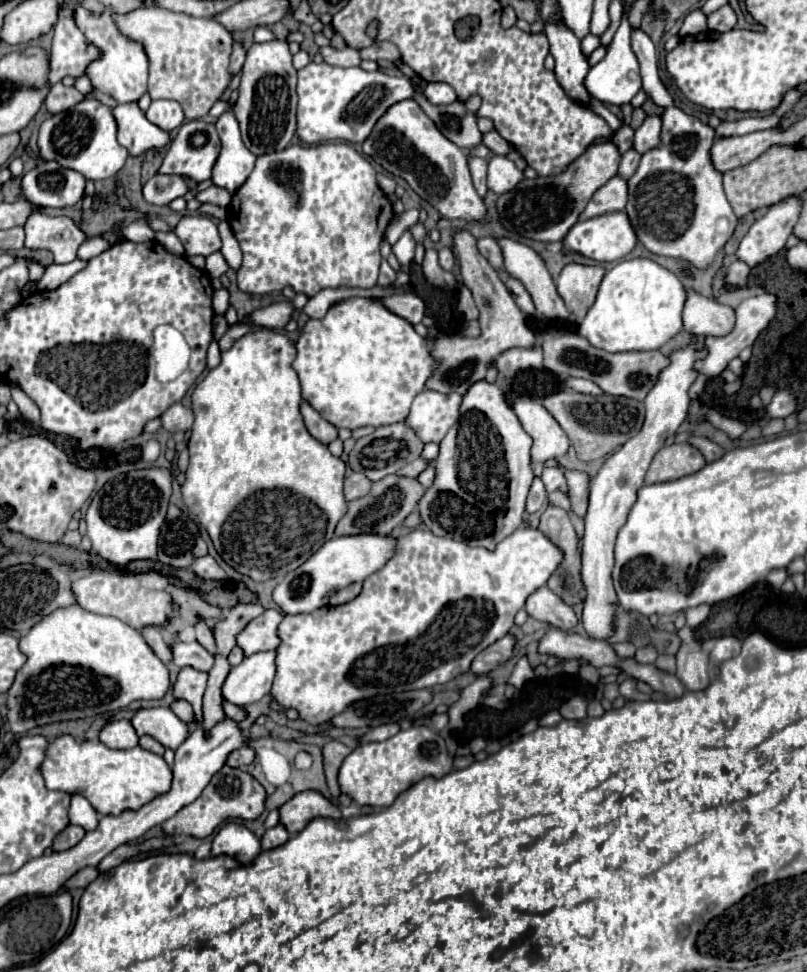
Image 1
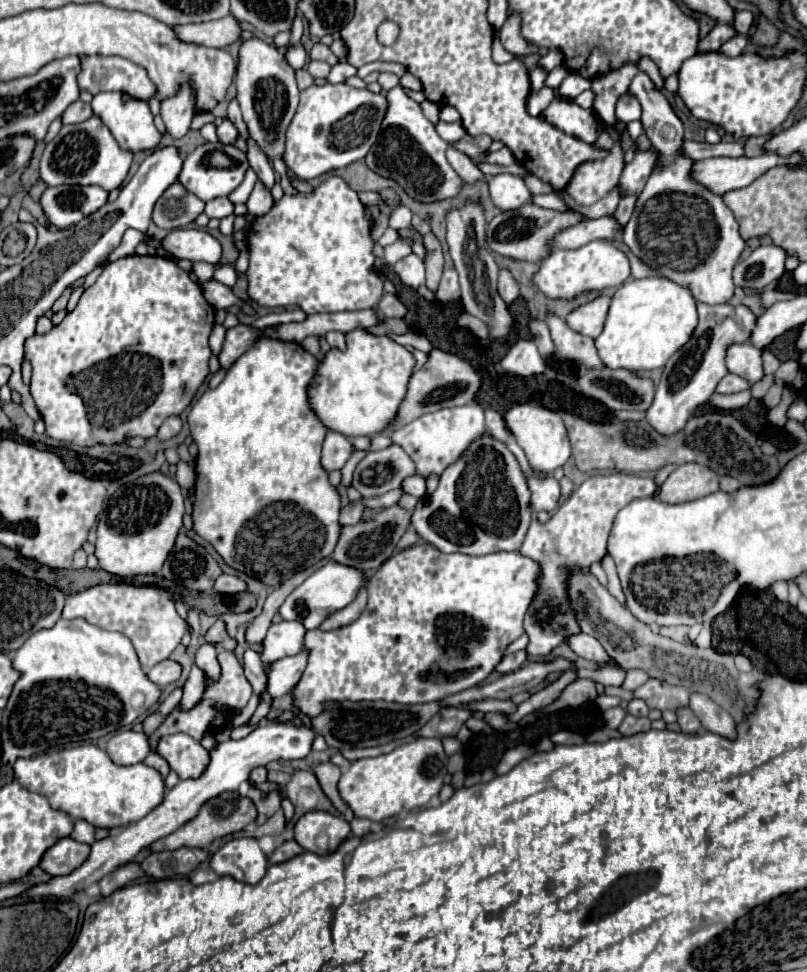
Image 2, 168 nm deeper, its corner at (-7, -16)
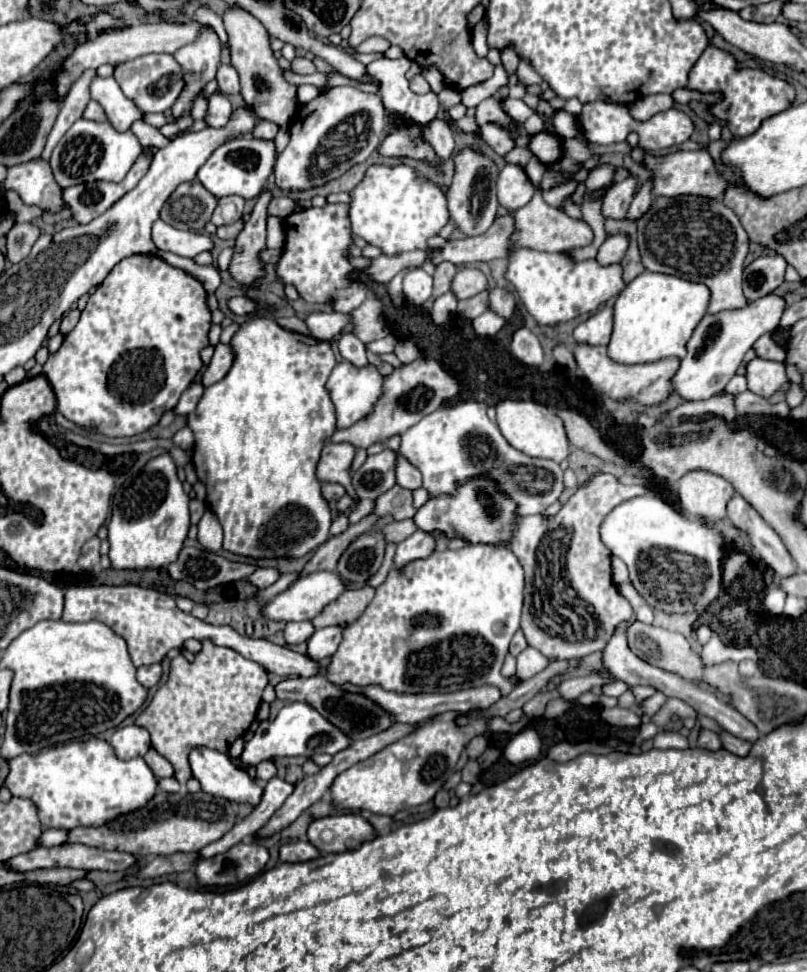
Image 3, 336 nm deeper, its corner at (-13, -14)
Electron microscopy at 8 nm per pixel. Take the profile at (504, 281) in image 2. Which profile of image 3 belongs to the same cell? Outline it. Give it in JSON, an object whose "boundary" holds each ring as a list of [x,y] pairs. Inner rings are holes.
{"boundary":[[[493,288],[489,292],[489,300],[491,300],[491,310],[501,314],[503,318],[509,318],[515,312],[515,296],[505,288]]]}

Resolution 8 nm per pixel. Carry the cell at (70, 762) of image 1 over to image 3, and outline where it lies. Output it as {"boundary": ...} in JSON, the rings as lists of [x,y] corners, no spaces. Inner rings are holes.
{"boundary":[[[101,738],[81,741],[74,739],[57,744],[55,748],[47,748],[39,754],[21,754],[9,762],[9,776],[5,780],[7,788],[13,796],[31,798],[39,806],[39,818],[45,828],[77,828],[77,826],[103,826],[115,820],[121,814],[135,812],[155,796],[157,792],[157,778],[147,766],[143,758],[133,760],[119,760],[109,746],[109,742]]]}

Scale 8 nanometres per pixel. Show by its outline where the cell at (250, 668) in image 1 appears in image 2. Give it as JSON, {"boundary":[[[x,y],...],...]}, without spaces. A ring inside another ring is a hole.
{"boundary":[[[301,650],[297,656],[287,656],[287,658],[281,658],[271,664],[271,670],[267,674],[267,678],[269,678],[267,690],[273,698],[287,694],[297,684],[297,680],[301,678],[301,672],[305,670],[307,656],[309,656],[309,652]]]}

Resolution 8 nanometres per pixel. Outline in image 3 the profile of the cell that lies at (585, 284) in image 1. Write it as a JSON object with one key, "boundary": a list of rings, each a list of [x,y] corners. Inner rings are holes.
{"boundary":[[[605,306],[601,310],[597,310],[593,316],[589,316],[585,322],[581,322],[573,330],[573,338],[577,342],[607,346],[607,342],[611,338],[611,328],[613,328],[613,308]]]}

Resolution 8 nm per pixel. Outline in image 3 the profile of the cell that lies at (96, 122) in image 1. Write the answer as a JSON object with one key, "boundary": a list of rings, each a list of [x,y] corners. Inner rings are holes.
{"boundary":[[[81,118],[59,140],[59,144],[51,154],[49,164],[61,188],[69,188],[83,182],[97,182],[97,180],[121,182],[141,152],[143,152],[143,146],[139,144],[133,132],[121,134],[109,122],[93,122],[93,120]]]}

